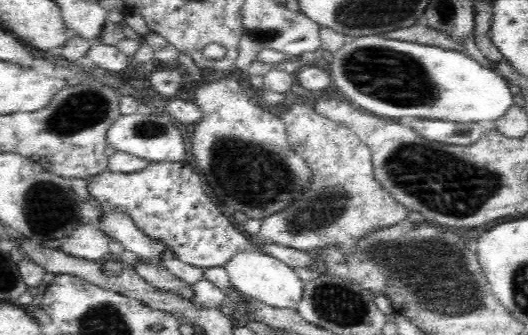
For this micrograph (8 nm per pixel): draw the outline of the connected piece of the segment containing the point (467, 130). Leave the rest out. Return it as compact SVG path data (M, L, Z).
M413 120L413 130L431 142L457 144L467 147L475 144L486 128L480 123L457 124L448 120Z

